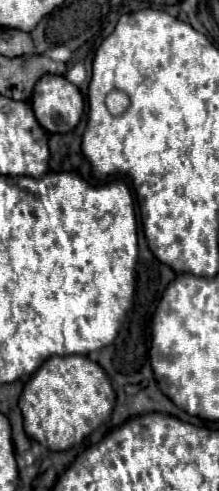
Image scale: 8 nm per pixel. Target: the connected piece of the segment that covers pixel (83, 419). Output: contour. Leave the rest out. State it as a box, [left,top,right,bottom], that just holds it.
[19,355,115,451]

